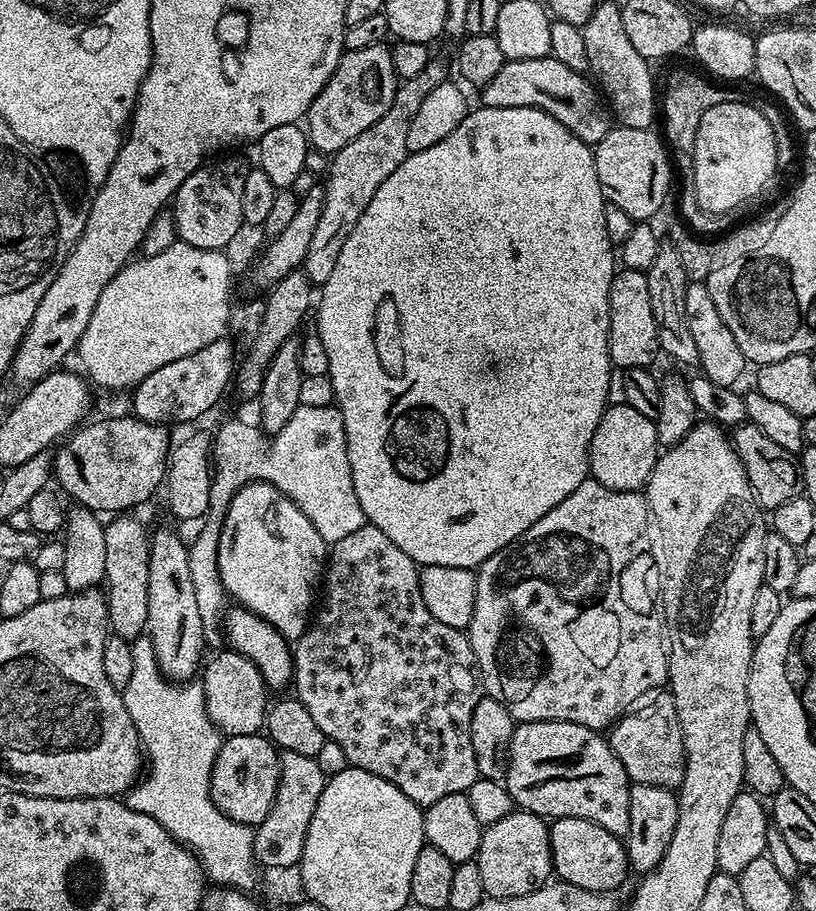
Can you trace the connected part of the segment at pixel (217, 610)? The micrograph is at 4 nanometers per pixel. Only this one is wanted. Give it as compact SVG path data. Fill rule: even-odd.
M306 406L294 410L290 422L271 437L268 449L261 456L252 456L252 426L242 420L228 420L220 427L210 448L212 473L208 484L208 513L196 538L189 543L190 578L197 596L198 614L201 615L205 645L212 650L223 647L222 619L226 610L226 593L221 575L218 574L218 542L225 514L238 489L253 483L252 468L260 468L259 479L274 484L289 496L314 522L314 530L322 534L328 546L354 534L365 524L364 511L354 492L354 478L350 474L350 458L346 450L346 430L339 408ZM228 430L231 430L228 434ZM228 434L228 435L227 435Z

